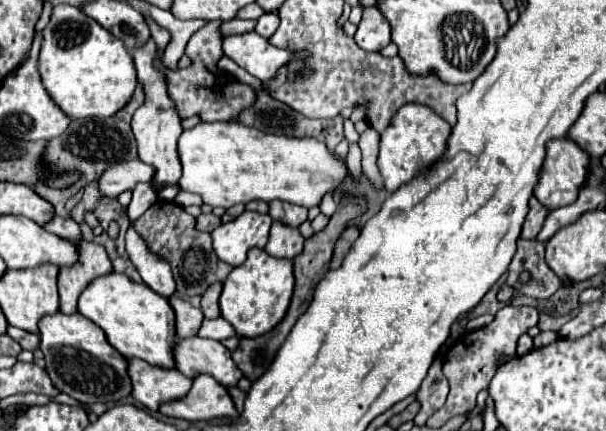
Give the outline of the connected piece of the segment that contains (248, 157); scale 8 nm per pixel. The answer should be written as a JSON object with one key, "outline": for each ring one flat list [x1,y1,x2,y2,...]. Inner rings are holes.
{"outline":[[201,121,193,129,185,129,179,137,179,155,183,165,183,177,179,179,181,189,201,195,203,203,211,207,223,209,229,209,237,203,249,203,255,199,261,199,265,203,279,199,307,209,319,207,321,199,327,193,335,193,335,189,339,189,347,177,345,159,331,153,327,145,319,143,317,139,271,135,235,121,215,121,215,123]]}

